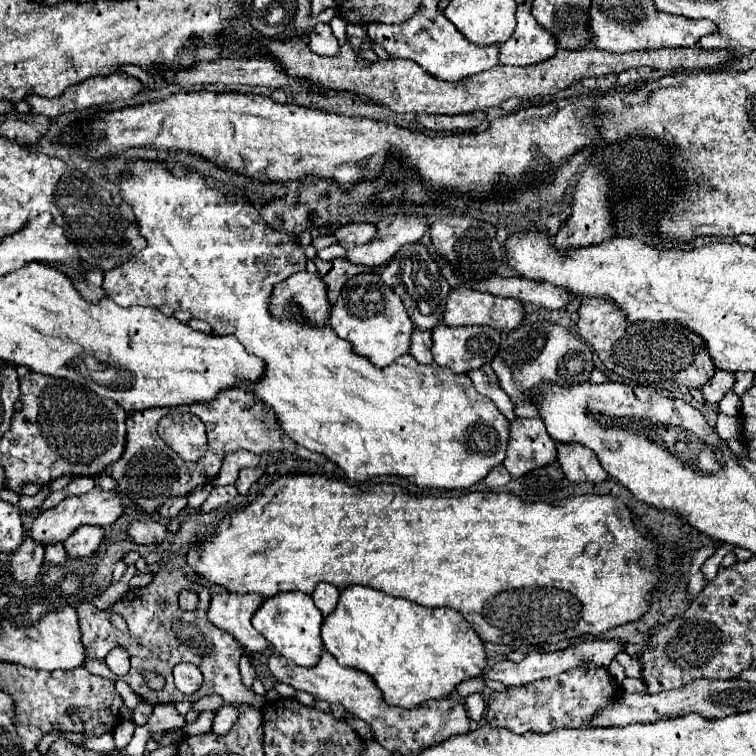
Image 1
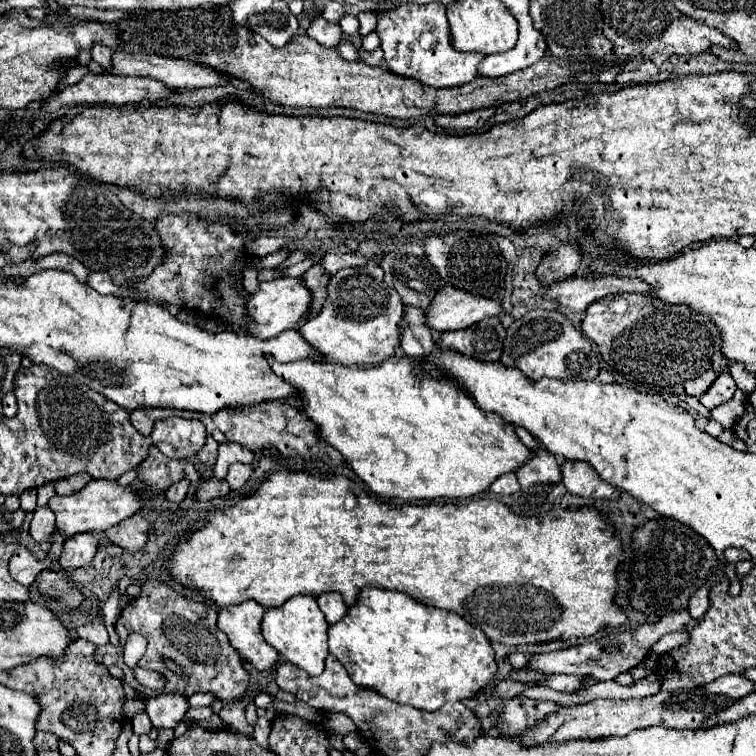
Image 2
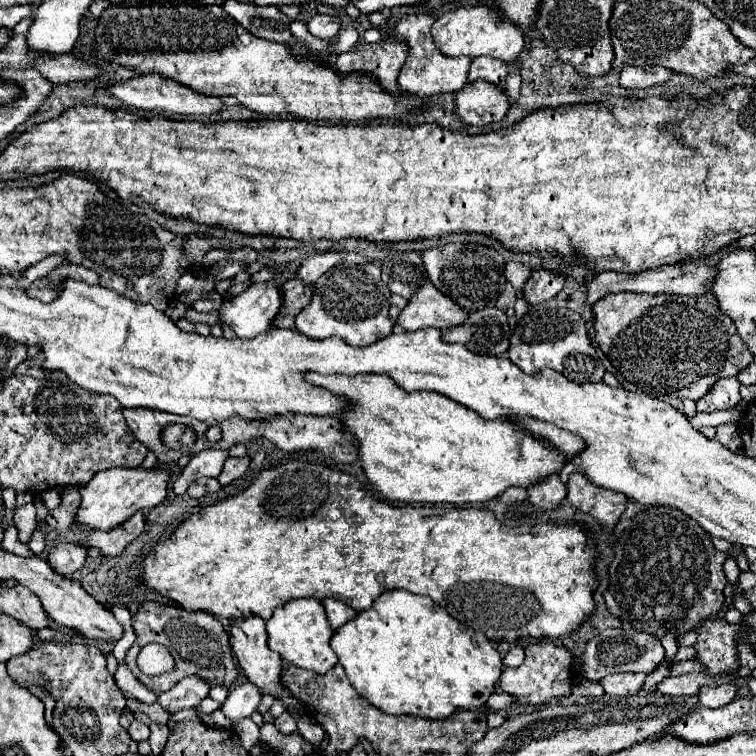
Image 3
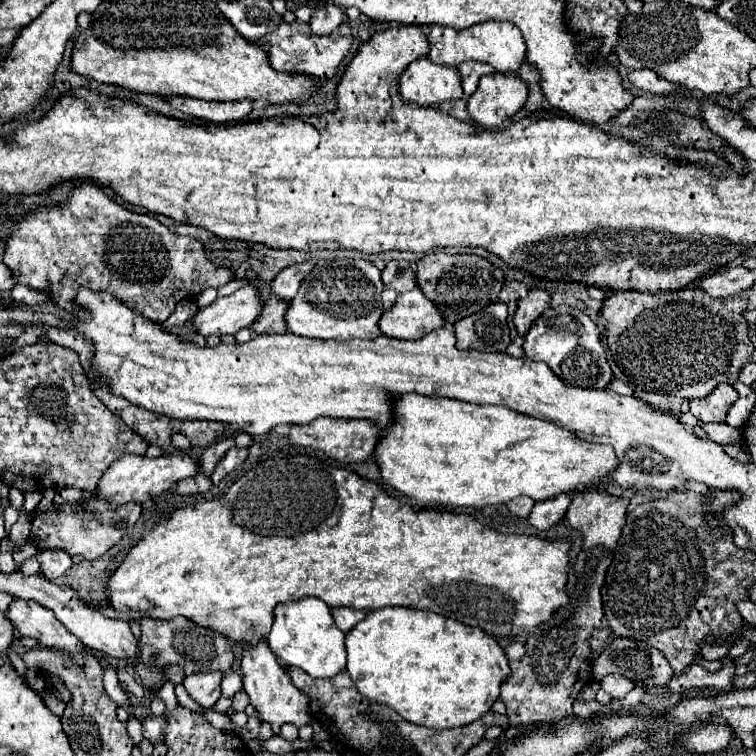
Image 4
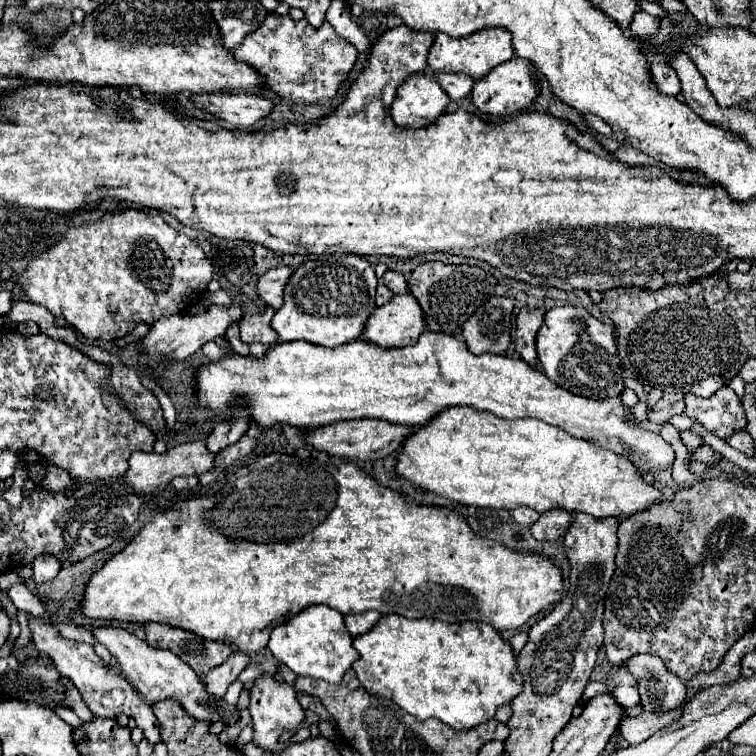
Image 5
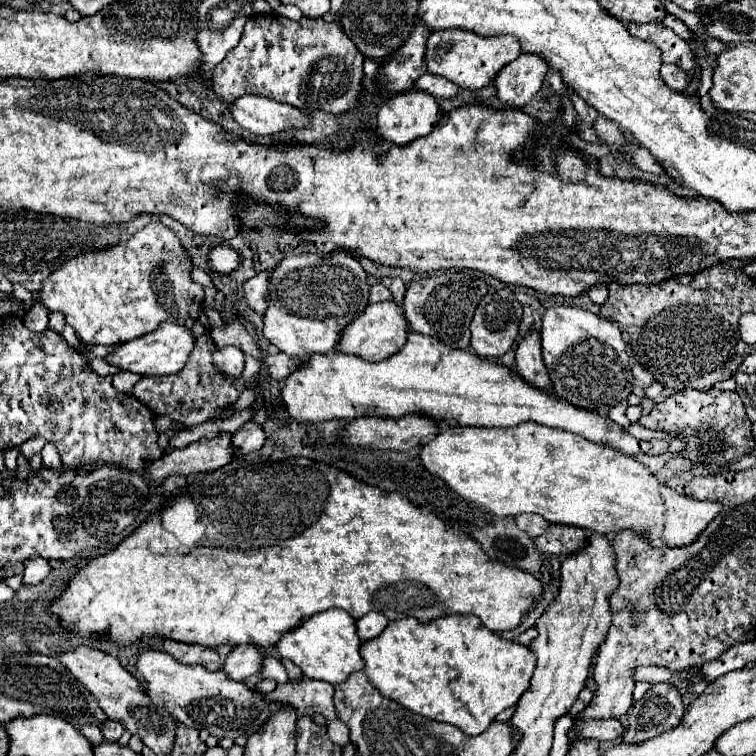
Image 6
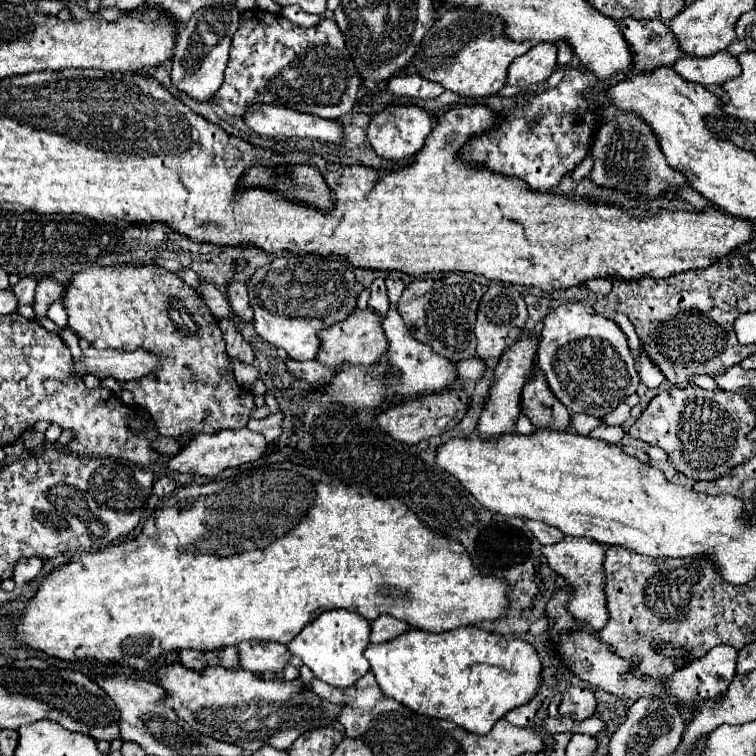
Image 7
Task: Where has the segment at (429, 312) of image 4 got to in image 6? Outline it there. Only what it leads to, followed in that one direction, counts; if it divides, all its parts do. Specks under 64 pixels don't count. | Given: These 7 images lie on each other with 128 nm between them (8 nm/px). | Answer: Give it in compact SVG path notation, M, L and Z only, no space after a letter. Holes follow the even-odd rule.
M394 300L368 304L368 308L364 312L360 312L352 320L352 324L348 324L344 328L344 332L340 332L336 352L354 354L354 356L360 356L368 362L378 362L378 360L392 356L396 350L400 350L404 346L406 334L408 334L408 324L404 320L404 312L400 306L396 306Z

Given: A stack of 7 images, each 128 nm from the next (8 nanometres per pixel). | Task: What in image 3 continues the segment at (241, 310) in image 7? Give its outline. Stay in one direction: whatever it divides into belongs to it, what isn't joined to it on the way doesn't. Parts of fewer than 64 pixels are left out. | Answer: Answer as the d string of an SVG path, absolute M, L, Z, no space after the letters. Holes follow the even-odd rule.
M338 252L312 254L300 264L300 268L296 270L296 278L302 280L304 284L314 284L314 280L318 280L318 276L328 272L334 264L338 264L338 260L340 260Z

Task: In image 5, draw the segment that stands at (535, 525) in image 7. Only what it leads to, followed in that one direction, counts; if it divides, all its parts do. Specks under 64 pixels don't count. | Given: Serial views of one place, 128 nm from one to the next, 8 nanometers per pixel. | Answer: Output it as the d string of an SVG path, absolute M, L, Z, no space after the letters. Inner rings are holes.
M520 506L520 508L516 508L514 512L512 512L512 518L518 522L518 524L522 524L522 526L532 526L538 518L540 518L540 514L536 512L536 510L532 510L532 508L526 508L526 506Z

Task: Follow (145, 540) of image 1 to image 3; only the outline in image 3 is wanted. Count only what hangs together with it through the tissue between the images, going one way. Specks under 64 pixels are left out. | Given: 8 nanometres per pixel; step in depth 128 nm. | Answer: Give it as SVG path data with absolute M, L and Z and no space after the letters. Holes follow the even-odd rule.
M134 512L126 522L108 532L90 530L84 546L96 548L102 556L118 556L142 530L144 530L144 514Z

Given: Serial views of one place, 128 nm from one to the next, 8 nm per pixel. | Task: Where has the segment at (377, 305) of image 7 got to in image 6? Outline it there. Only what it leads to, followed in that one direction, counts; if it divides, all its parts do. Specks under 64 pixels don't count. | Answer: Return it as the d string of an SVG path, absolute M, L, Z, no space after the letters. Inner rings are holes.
M374 284L370 288L370 302L386 302L392 300L392 292L388 292L388 288L384 284Z

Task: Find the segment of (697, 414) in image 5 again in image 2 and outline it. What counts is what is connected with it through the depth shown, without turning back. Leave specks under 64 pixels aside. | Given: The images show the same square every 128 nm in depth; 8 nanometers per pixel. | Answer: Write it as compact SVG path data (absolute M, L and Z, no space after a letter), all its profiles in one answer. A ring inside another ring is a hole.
M722 372L714 380L712 388L708 388L708 392L704 392L704 396L700 398L700 404L704 404L706 408L712 410L712 408L728 402L734 396L734 392L736 392L736 382L732 380L732 376L728 372Z

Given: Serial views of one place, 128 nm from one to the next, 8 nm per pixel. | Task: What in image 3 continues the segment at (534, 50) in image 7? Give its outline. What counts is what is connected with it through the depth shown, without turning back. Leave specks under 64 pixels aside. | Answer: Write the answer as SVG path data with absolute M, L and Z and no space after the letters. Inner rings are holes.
M476 80L456 94L456 116L470 126L500 122L510 110L510 98L500 86Z

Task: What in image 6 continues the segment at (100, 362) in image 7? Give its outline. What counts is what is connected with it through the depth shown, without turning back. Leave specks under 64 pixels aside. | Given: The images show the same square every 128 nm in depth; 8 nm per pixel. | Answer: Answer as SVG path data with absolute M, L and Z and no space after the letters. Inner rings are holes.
M162 322L160 328L148 336L124 342L112 350L104 360L112 366L118 366L120 370L134 372L138 376L162 376L162 374L176 374L184 368L188 354L194 348L194 336L188 332L188 328L172 324L172 322Z

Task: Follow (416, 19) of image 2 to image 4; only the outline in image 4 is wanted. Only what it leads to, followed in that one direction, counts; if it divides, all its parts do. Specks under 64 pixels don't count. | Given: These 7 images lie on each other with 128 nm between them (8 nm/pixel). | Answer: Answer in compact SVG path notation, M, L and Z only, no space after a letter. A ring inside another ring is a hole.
M428 58L414 60L406 68L406 72L400 76L398 92L406 104L418 106L434 106L464 96L460 92L460 78L456 76L456 68L432 64Z

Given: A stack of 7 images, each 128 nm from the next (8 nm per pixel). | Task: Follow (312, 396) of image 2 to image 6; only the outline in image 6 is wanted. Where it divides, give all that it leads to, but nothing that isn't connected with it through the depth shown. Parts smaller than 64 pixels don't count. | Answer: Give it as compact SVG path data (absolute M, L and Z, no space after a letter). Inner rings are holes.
M520 424L516 428L446 428L440 430L440 434L426 446L422 446L420 452L420 460L424 462L426 470L440 476L454 492L458 492L460 496L464 496L466 500L472 500L484 508L488 508L490 512L494 512L496 516L518 516L524 512L532 512L532 514L540 514L546 522L550 524L566 524L566 526L578 526L590 532L598 532L598 534L612 534L612 532L622 532L622 530L634 530L640 536L646 536L648 544L652 548L676 548L676 546L688 546L692 542L696 542L696 538L700 536L700 532L706 530L706 526L716 518L716 512L720 512L722 504L720 502L712 502L712 500L698 500L698 498L690 498L684 494L678 494L676 490L668 488L664 482L660 482L644 464L640 464L638 460L634 460L628 454L622 454L606 444L596 444L590 442L578 434L566 432L566 430L558 430L558 428L548 428L548 426L540 426L540 424Z

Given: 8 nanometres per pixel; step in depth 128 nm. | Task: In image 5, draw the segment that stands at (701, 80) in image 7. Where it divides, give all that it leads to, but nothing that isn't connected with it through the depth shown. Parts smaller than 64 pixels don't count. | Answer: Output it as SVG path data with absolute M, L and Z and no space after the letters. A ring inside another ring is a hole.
M654 64L650 70L652 70L652 78L658 90L662 90L668 96L676 96L680 92L680 80L668 64Z

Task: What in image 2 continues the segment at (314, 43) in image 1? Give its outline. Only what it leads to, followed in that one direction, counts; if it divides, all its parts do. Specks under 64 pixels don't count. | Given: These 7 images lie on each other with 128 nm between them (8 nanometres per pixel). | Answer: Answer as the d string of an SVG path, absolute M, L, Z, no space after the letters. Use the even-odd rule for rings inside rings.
M322 16L314 18L310 28L306 30L306 34L310 38L314 38L318 44L322 46L336 46L340 40L342 40L342 30L340 30L340 24L334 24L334 22L328 22L324 20Z

